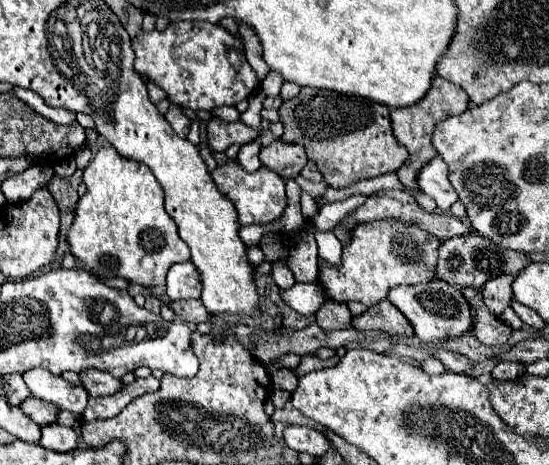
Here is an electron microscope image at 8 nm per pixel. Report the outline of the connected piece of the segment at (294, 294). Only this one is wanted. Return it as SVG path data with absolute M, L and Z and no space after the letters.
M295 282L287 290L279 288L279 296L287 306L291 306L295 312L305 316L315 314L321 308L321 304L327 300L323 288L317 282L311 282L311 284Z

